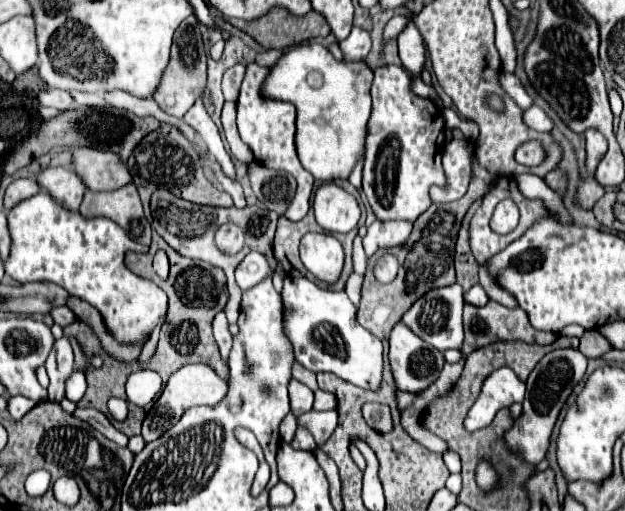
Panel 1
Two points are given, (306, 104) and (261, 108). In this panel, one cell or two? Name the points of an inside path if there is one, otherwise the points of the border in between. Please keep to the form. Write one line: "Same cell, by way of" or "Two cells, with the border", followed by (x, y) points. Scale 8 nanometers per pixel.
Two cells, with the border (268, 68), (267, 76), (260, 88), (261, 95), (267, 99), (289, 102), (295, 105), (296, 150), (303, 167), (313, 175), (315, 181)

